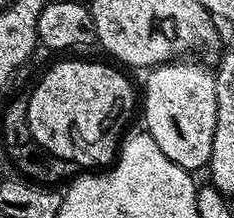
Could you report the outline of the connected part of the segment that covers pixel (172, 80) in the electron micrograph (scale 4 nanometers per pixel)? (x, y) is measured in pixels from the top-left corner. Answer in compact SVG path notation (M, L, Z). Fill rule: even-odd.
M178 59L158 65L148 74L145 81L145 125L144 128L159 143L163 155L171 159L171 163L179 163L179 167L190 171L204 170L211 159L211 151L215 143L215 127L217 126L217 78L212 68L204 69L196 65L193 59Z

